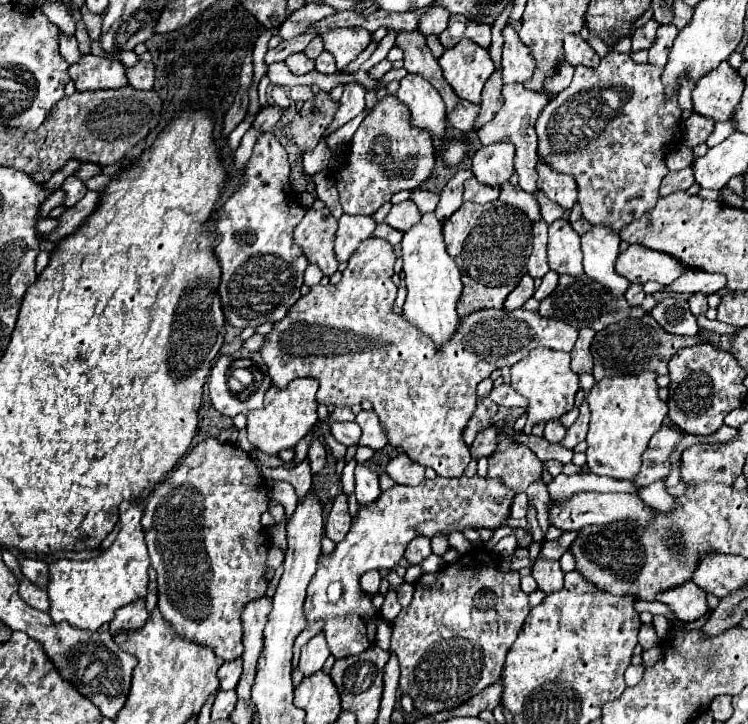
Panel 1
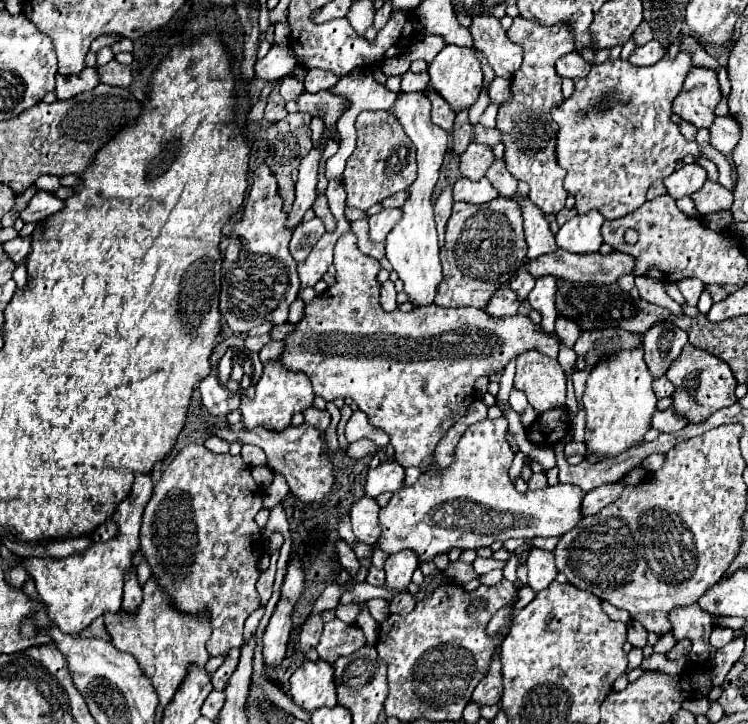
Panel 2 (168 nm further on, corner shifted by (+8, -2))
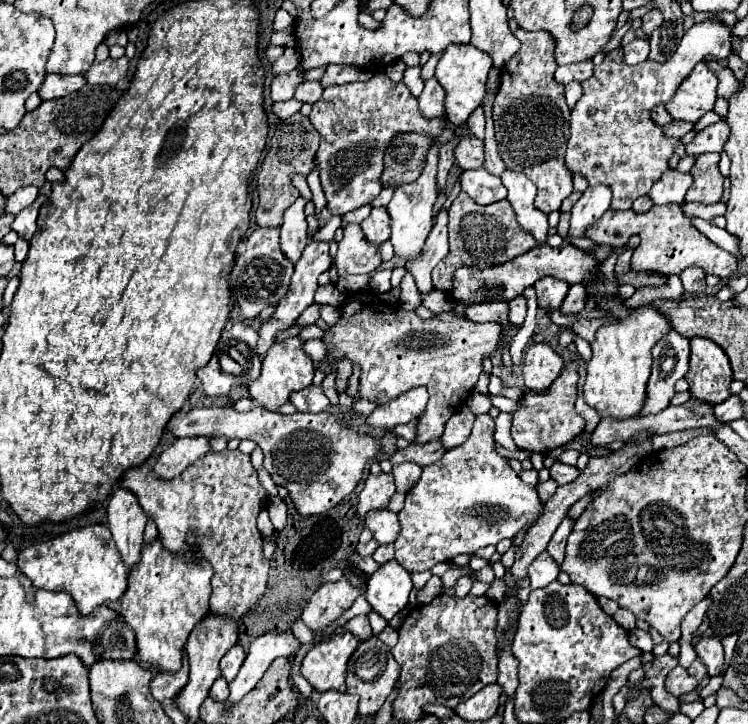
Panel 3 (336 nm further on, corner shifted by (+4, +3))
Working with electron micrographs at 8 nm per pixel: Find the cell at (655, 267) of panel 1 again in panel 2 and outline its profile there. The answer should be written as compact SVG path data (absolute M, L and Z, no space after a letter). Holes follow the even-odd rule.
M560 249L528 263L528 271L534 277L552 275L556 279L592 283L616 283L624 273L632 273L632 267L636 267L636 259L620 251L612 251L606 255L574 255Z

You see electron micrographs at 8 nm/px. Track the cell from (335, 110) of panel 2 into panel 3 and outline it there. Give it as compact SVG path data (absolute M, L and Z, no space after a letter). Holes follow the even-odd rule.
M376 74L366 82L324 88L320 102L312 106L310 122L320 134L316 164L332 216L344 216L350 210L370 204L380 194L384 150L396 134L418 132L438 138L446 126L444 118L424 118L410 90L402 82L392 82L386 74Z

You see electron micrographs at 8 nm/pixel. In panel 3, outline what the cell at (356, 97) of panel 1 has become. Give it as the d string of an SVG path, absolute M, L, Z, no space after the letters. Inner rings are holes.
M298 198L284 214L284 224L280 228L280 250L284 256L296 264L300 260L300 254L304 246L308 244L308 232L306 232L306 216L304 216L306 200Z

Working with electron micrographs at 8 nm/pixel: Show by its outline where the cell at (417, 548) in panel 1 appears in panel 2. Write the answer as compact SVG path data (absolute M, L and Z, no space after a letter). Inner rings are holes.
M414 551L392 553L384 565L386 587L388 589L406 589L416 567L418 567L418 559L416 559Z

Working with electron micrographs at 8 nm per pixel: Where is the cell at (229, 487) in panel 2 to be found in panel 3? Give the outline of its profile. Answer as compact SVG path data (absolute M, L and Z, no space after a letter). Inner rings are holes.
M240 450L208 452L204 458L196 460L196 464L188 466L180 476L168 482L158 478L149 463L145 462L140 468L128 470L118 484L132 490L138 496L144 512L150 518L154 518L160 532L160 540L168 550L184 552L186 532L194 530L198 538L198 556L200 558L204 556L214 570L214 576L212 576L212 612L214 614L240 620L256 604L256 600L266 590L266 578L270 570L270 564L262 554L262 536L256 528L256 518L260 510L264 510L268 504L268 492L260 484L256 470L250 464L250 456L242 454Z

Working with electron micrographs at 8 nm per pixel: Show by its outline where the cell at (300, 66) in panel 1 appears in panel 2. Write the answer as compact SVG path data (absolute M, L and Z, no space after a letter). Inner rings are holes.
M286 75L286 77L280 79L278 89L280 89L280 95L282 95L286 101L294 101L294 99L302 93L304 85L298 83L298 79L296 79L294 75Z

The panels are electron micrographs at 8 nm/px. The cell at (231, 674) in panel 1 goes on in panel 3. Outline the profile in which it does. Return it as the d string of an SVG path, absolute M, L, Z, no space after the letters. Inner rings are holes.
M240 644L232 646L232 650L230 650L228 654L224 654L224 658L222 658L222 662L220 662L220 668L222 668L222 676L224 676L228 682L232 682L232 680L236 678L238 670L240 670L240 666L242 666L242 662L244 662L244 658L246 658L246 654L244 654L244 650L242 650Z

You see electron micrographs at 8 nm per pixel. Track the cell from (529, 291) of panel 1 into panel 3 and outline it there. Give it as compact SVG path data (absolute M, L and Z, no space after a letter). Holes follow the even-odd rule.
M482 302L464 308L464 316L472 322L500 322L508 316L508 302Z

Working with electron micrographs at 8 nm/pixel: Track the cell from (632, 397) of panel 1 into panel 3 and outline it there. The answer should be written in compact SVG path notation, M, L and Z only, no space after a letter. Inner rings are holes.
M642 304L628 318L616 320L614 324L604 324L596 332L596 340L590 344L592 348L592 358L586 364L586 380L584 380L584 400L600 412L602 418L606 416L616 416L616 418L632 418L636 416L646 400L646 382L650 376L650 366L652 366L652 346L668 334L672 326L668 326L668 320L658 312L652 310L652 304Z

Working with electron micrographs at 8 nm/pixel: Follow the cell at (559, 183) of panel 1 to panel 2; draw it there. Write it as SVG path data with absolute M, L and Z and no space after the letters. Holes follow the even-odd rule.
M514 17L512 27L508 29L508 37L524 49L522 67L512 77L512 101L502 105L498 111L498 129L502 131L502 143L506 147L504 161L508 171L516 179L526 179L530 185L530 201L540 207L544 213L558 213L564 209L564 201L568 193L562 187L566 171L556 163L556 133L558 127L550 117L550 109L558 105L562 97L562 79L556 75L554 63L560 55L574 51L572 27L568 23L556 23L552 27L544 27L542 23Z

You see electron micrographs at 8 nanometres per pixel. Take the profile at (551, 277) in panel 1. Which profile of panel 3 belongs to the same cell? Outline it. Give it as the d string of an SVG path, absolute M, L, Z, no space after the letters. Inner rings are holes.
M546 276L546 278L540 278L536 284L536 294L538 294L538 306L542 310L556 310L560 308L570 284L564 282L564 280L556 280L552 276Z

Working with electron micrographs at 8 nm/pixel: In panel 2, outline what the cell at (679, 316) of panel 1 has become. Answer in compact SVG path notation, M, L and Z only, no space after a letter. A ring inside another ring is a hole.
M672 321L654 323L644 333L644 361L652 377L662 377L680 349L688 343L688 335L680 331Z

